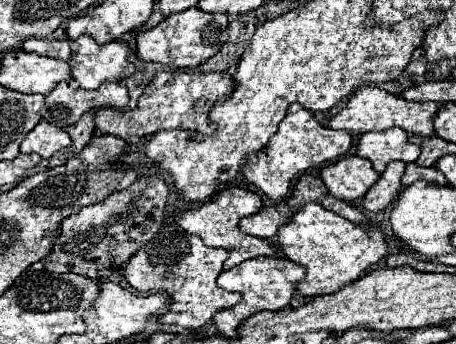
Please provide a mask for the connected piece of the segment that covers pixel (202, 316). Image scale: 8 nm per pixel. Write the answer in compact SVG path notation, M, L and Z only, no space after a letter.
M163 226L141 252L133 254L125 264L123 276L137 292L167 292L171 298L167 313L159 317L163 324L175 324L183 328L201 328L219 310L231 308L241 300L239 292L229 292L217 286L217 276L223 270L223 262L229 252L225 248L209 248L199 236L187 232L173 232Z

